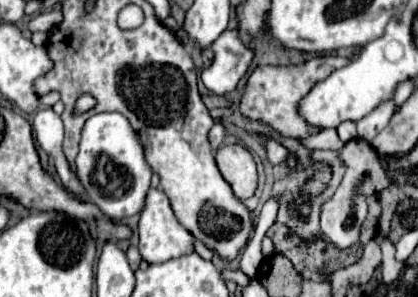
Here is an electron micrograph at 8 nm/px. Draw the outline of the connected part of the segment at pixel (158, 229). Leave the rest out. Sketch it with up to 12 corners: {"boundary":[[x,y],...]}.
{"boundary":[[151,189],[139,219],[149,263],[195,253],[167,195]]}

